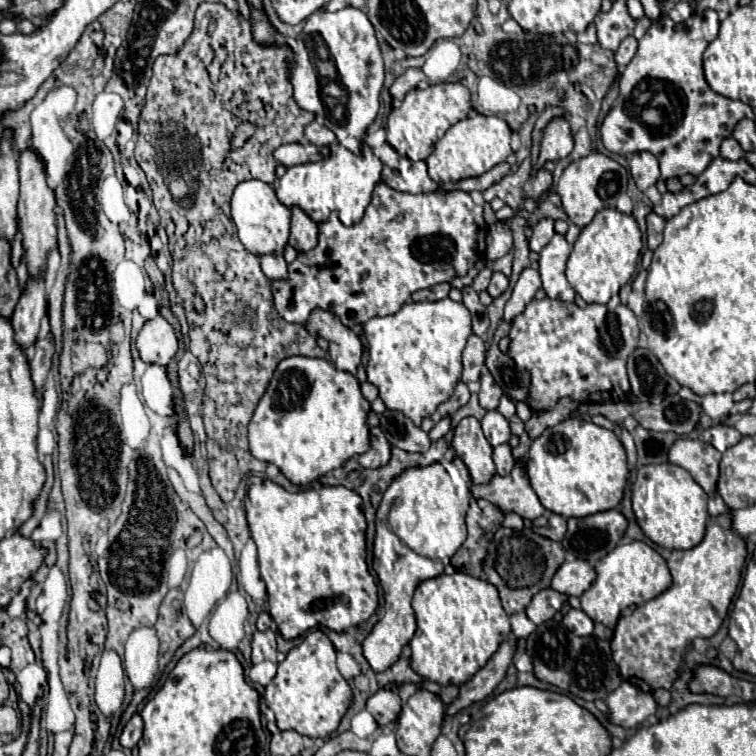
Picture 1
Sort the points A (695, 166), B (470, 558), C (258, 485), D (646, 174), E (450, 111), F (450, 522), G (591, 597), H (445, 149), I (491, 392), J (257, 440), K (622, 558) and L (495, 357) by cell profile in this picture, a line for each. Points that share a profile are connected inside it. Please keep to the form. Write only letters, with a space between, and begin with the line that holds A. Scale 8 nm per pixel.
A
B
C
D
E
F
G K
H
I
J
L

